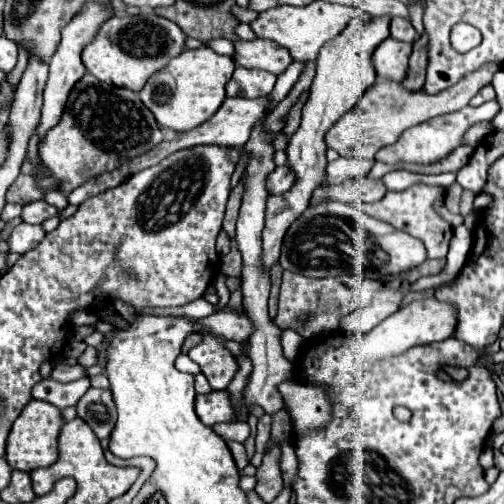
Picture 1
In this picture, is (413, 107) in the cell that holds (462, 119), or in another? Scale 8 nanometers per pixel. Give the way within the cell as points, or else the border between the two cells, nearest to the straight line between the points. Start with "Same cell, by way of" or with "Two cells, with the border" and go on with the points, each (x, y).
Two cells, with the border (375, 158), (377, 152), (381, 151), (381, 148), (397, 142), (406, 129), (425, 123), (427, 120), (431, 120), (432, 117), (456, 112), (469, 105)

